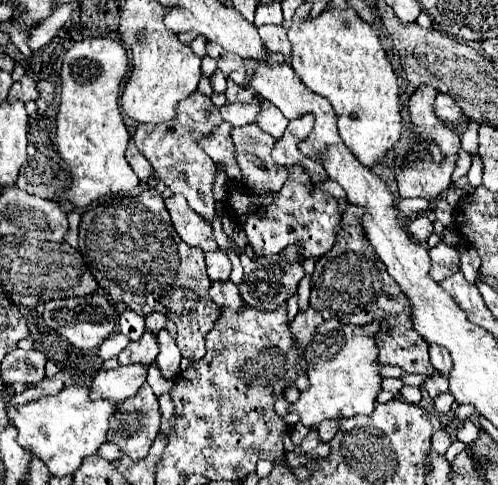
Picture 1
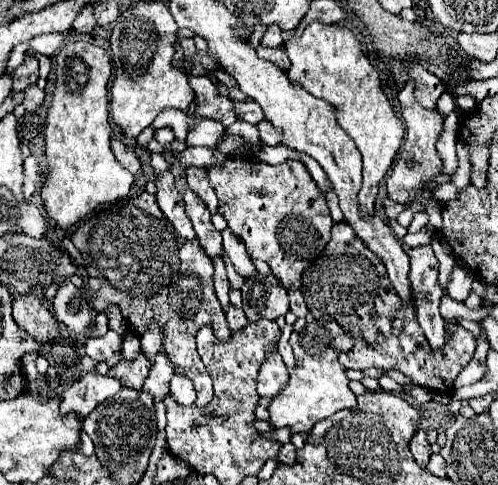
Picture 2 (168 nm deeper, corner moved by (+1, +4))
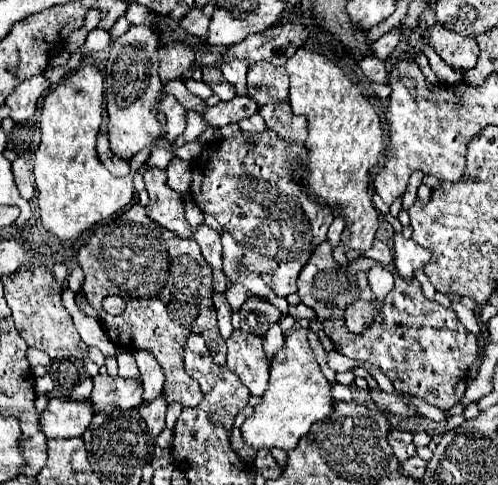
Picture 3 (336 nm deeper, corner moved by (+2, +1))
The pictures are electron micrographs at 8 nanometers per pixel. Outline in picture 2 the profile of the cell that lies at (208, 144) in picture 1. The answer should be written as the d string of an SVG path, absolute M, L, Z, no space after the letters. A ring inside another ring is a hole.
M198 118L194 126L188 128L188 146L208 146L208 148L218 148L218 144L224 138L224 126L218 120L210 118Z

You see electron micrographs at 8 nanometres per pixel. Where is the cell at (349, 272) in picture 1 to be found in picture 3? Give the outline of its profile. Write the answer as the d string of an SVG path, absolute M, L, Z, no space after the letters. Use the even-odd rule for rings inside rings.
M323 241L299 273L297 295L301 297L301 303L317 313L335 351L349 359L381 367L397 391L421 397L439 409L451 409L467 389L467 371L477 357L477 337L465 329L453 309L445 309L437 301L427 299L419 281L401 279L393 265L389 265L389 269L395 277L395 291L383 299L379 321L373 321L369 333L353 335L345 327L345 309L357 299L373 301L373 291L367 283L367 271L373 265L377 265L373 259L361 257L347 267L341 267L333 261L329 241Z

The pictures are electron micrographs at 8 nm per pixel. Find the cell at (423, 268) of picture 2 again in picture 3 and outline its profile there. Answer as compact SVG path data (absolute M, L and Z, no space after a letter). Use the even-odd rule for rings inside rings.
M395 233L393 237L393 255L395 255L395 267L403 279L413 279L415 269L423 269L423 265L429 261L429 251L415 243L413 239L405 239L401 233Z

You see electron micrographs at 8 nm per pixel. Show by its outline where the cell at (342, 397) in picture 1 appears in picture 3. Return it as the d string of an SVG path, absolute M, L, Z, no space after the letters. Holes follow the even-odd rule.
M295 329L285 337L285 345L271 361L269 387L263 393L261 403L253 409L253 415L241 425L243 441L253 449L295 449L297 441L309 433L311 425L333 411L331 383L319 371L307 333L307 329Z

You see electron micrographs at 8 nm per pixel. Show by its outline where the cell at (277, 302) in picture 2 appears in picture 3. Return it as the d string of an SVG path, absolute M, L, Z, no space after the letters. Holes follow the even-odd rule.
M249 299L241 307L241 331L251 335L265 335L267 329L281 319L281 311L261 299Z

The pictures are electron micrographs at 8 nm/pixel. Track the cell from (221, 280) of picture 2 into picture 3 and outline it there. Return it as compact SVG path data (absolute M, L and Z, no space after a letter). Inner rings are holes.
M217 293L213 295L213 305L215 305L215 311L217 311L219 333L221 333L223 339L229 339L231 333L233 333L233 327L231 327L231 313L233 313L233 309L231 309L231 305L225 299L223 293L221 295L217 295Z

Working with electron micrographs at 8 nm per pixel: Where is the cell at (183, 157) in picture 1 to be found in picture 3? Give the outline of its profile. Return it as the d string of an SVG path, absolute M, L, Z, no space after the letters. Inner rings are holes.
M201 225L197 229L197 233L193 235L193 239L199 243L201 255L213 269L213 291L223 293L225 291L225 273L223 273L223 261L221 261L221 255L223 255L221 235L217 231L213 231L211 227Z

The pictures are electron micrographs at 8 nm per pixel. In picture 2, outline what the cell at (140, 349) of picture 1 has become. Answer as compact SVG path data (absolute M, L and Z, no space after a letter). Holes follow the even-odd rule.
M140 350L134 360L122 358L116 366L112 366L112 368L108 370L108 374L110 374L110 376L118 376L118 380L122 380L124 386L134 388L134 390L140 390L140 388L144 386L144 380L146 380L146 376L148 376L148 372L150 372L150 366L152 366L152 362L150 362L150 360L146 358L146 354Z

